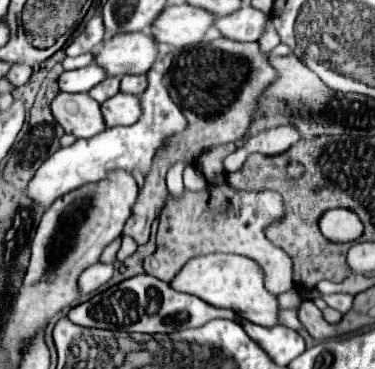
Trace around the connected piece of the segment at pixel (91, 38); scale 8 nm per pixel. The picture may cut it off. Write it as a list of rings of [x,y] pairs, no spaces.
[[[96,16],[72,40],[72,44],[66,48],[66,56],[80,56],[84,52],[92,52],[96,48],[96,44],[100,44],[102,40],[104,40],[104,24],[100,22],[100,16]]]

